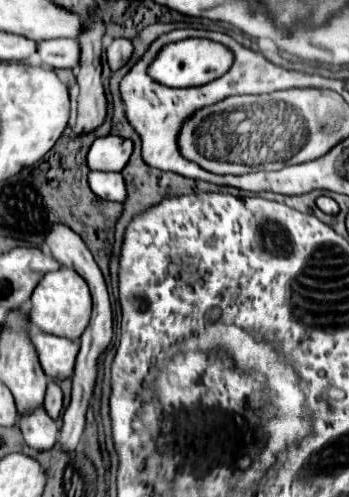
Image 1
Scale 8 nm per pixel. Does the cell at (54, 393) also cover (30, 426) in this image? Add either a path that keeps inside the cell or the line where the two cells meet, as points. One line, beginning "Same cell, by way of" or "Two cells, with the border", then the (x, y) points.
Two cells, with the border (43, 407), (45, 409), (45, 412), (47, 412), (47, 414), (57, 423)

